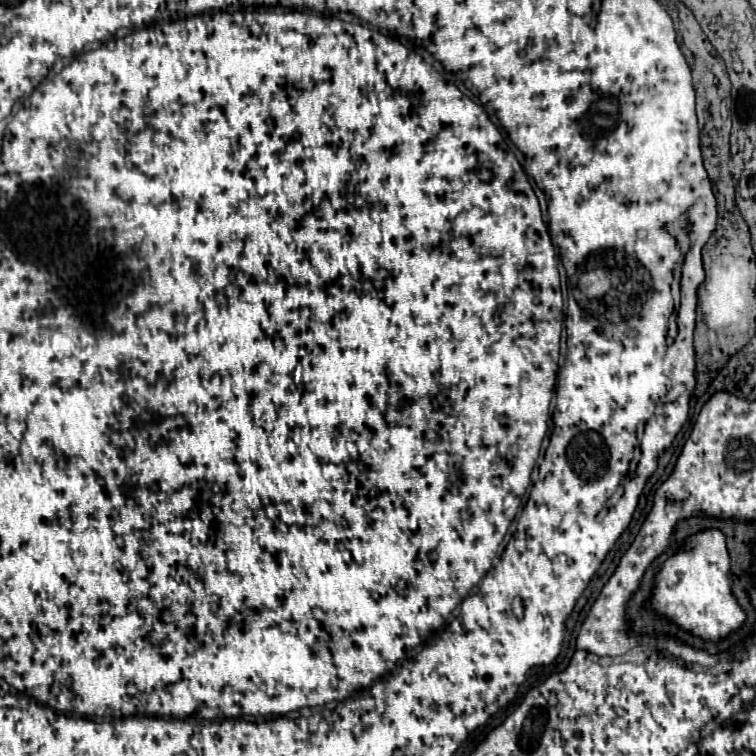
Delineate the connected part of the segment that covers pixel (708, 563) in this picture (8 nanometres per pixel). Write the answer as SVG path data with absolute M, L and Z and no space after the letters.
M719 529L701 531L689 537L685 549L669 557L655 577L655 591L651 597L653 609L703 639L719 641L745 621L745 611L731 593L729 567L731 561L725 547L725 535Z

